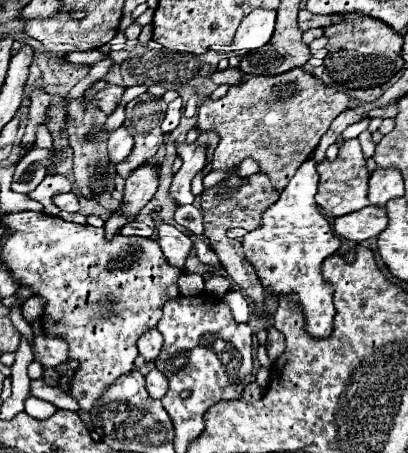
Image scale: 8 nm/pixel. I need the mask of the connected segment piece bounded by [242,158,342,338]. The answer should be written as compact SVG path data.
M308 158L292 176L288 186L282 190L278 202L264 210L262 226L248 232L242 238L246 260L254 266L262 286L270 296L282 300L284 296L296 294L298 306L302 308L306 332L314 338L328 338L334 332L334 288L322 276L322 262L336 254L342 238L336 236L330 220L320 212L314 196L318 192L316 162Z

